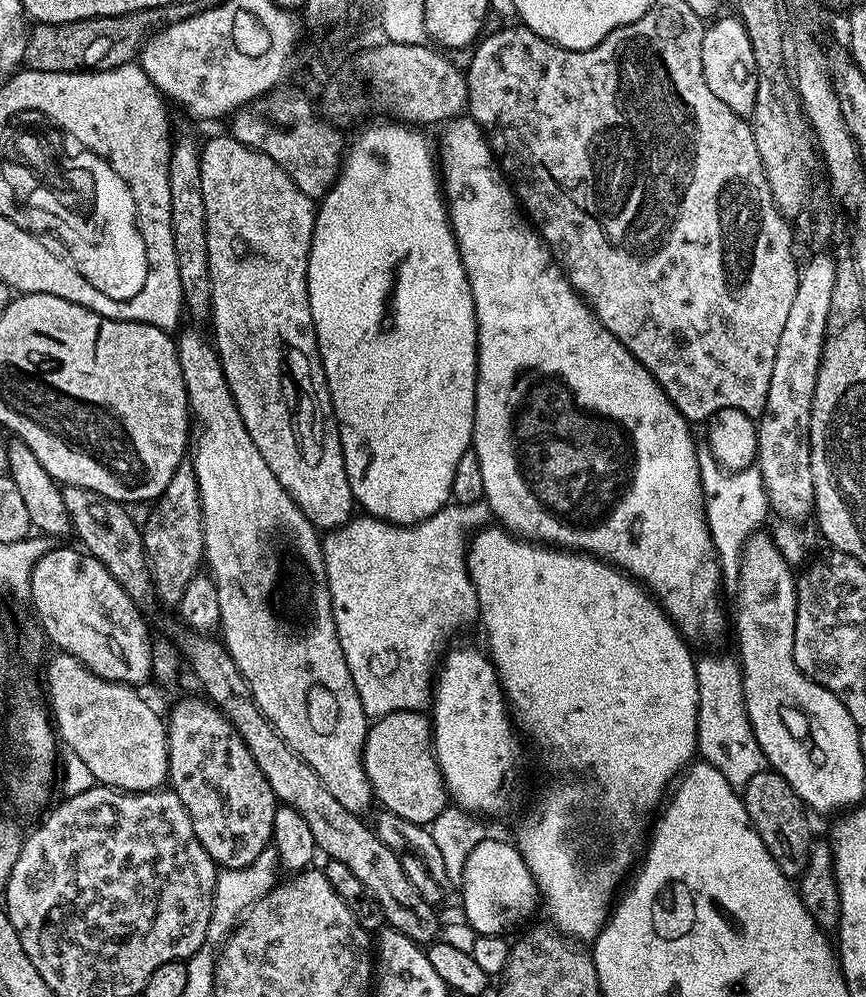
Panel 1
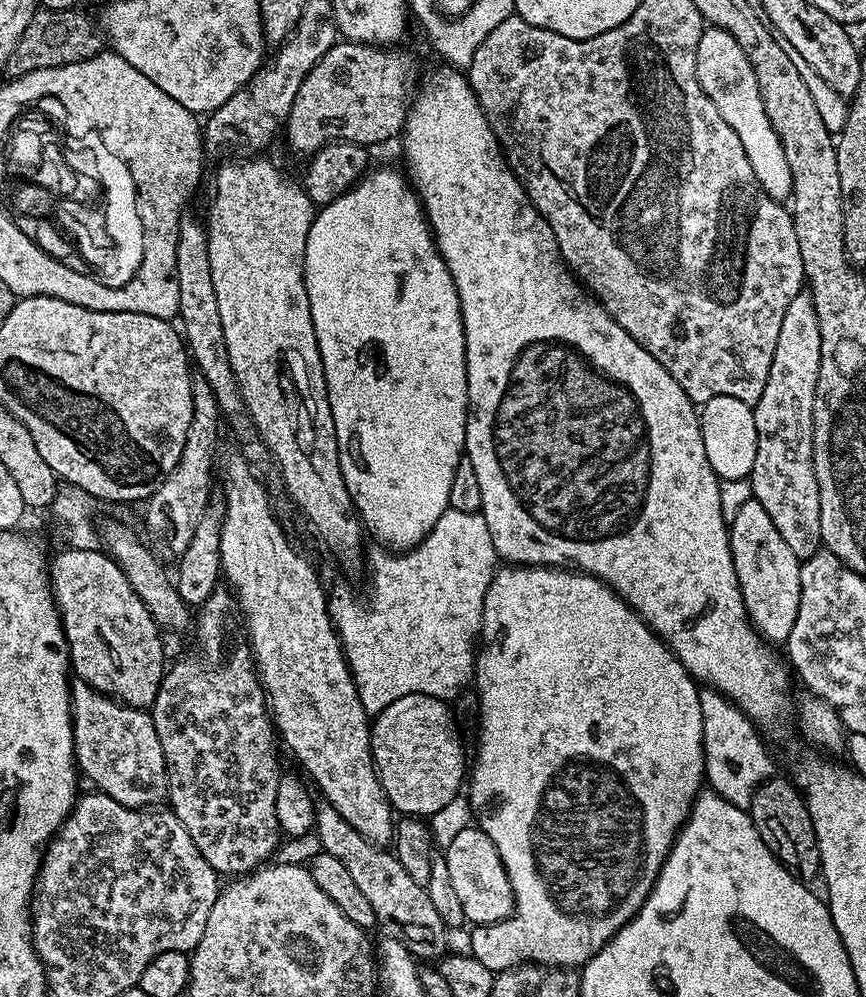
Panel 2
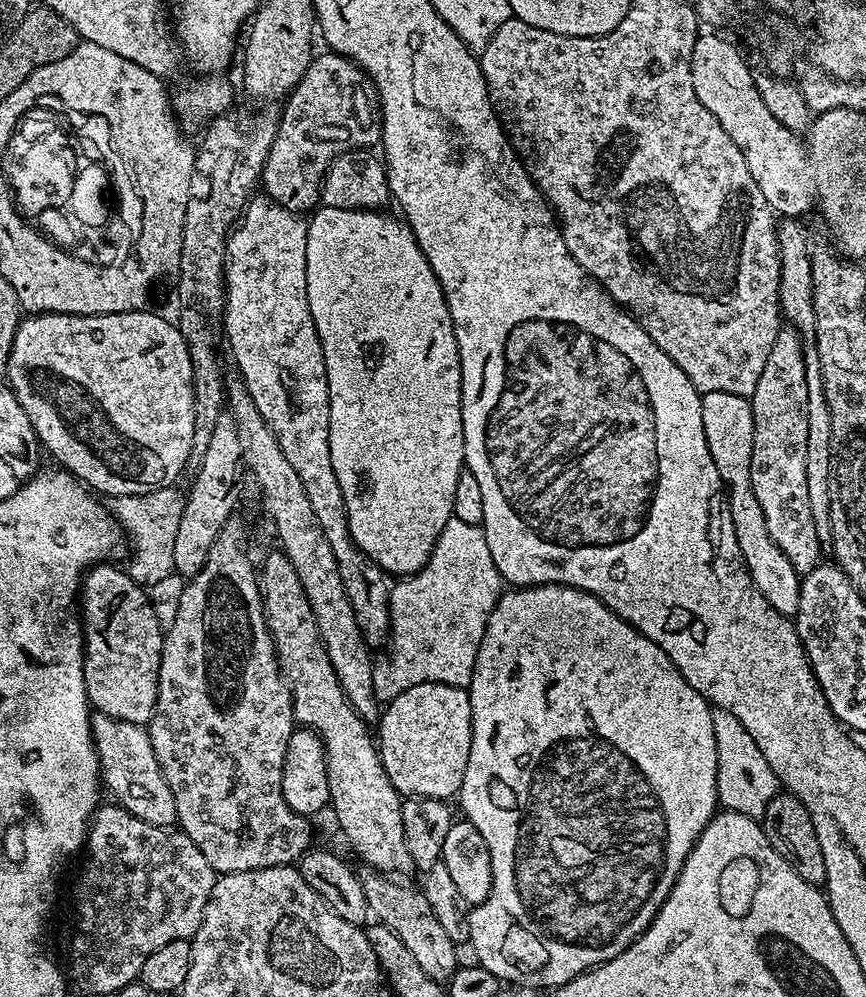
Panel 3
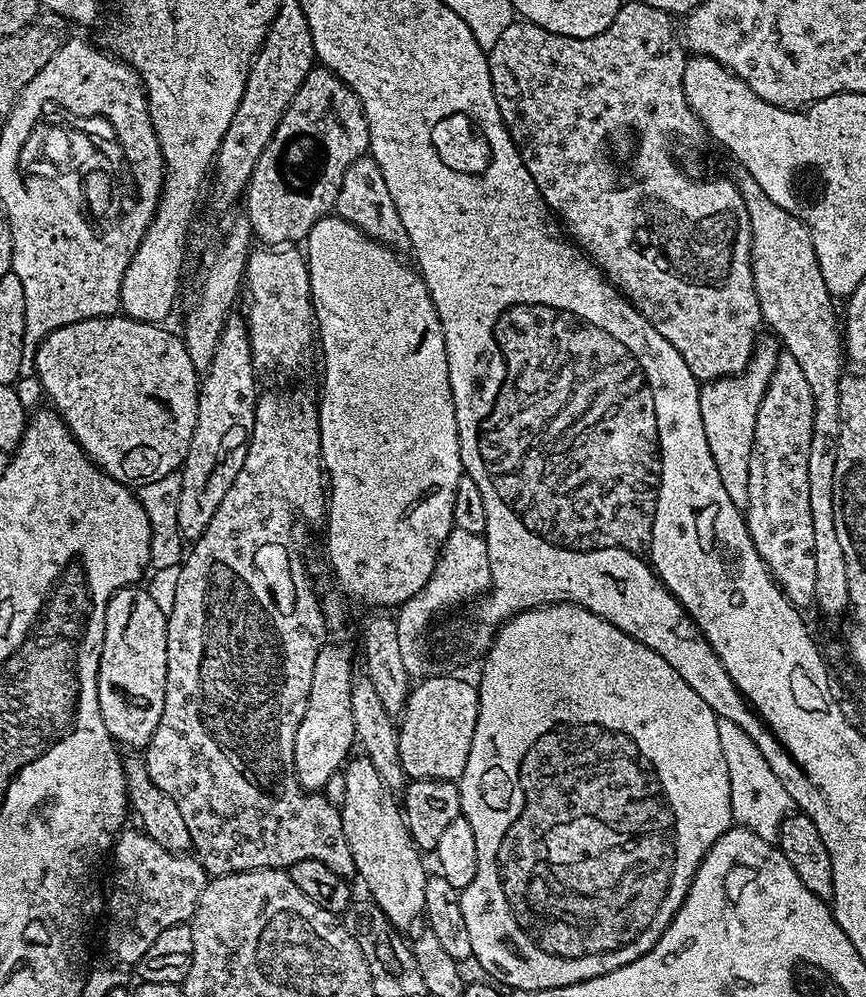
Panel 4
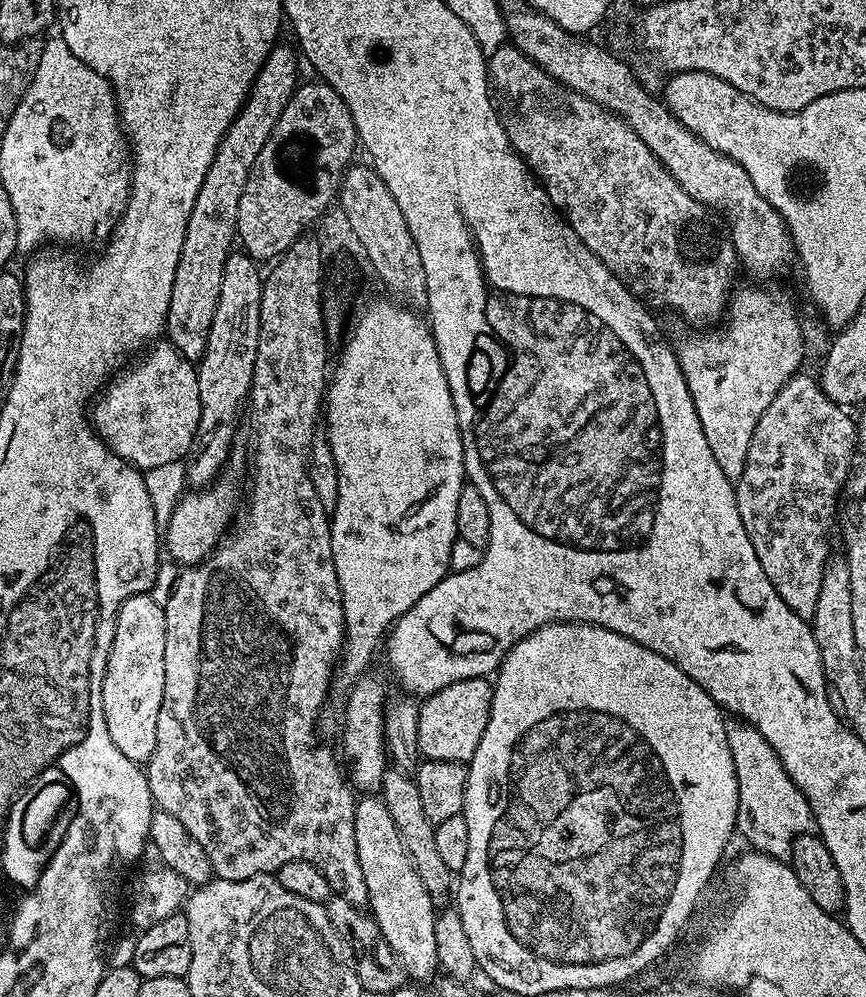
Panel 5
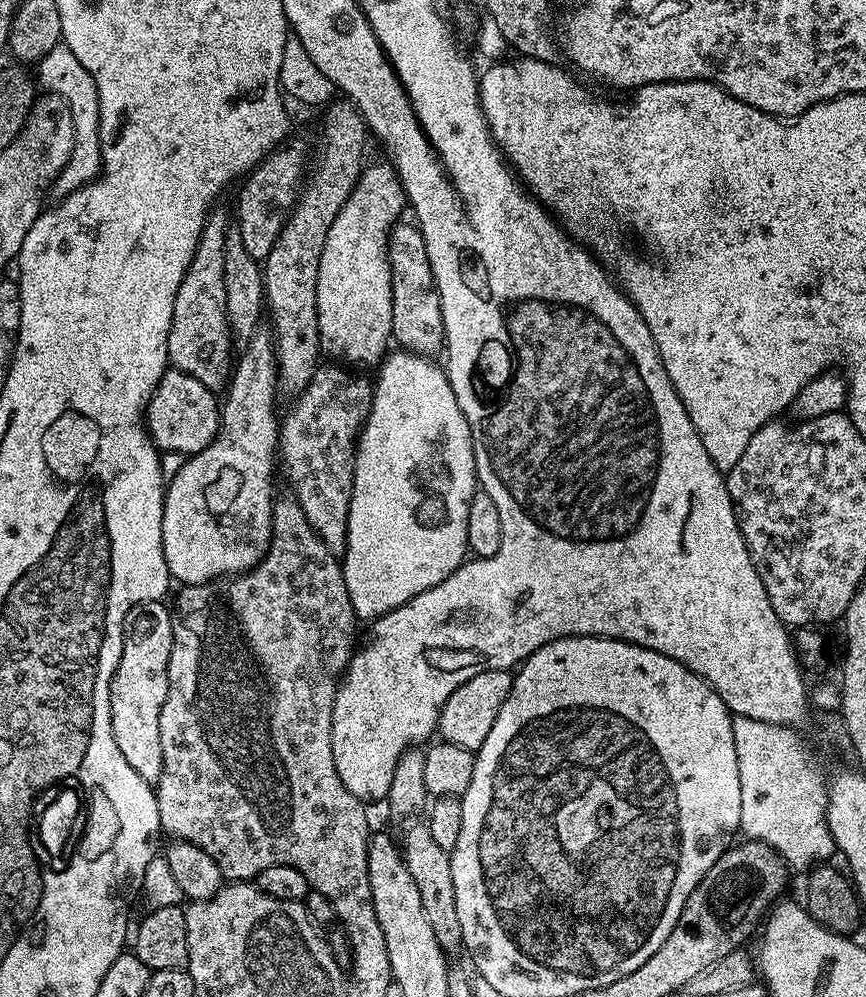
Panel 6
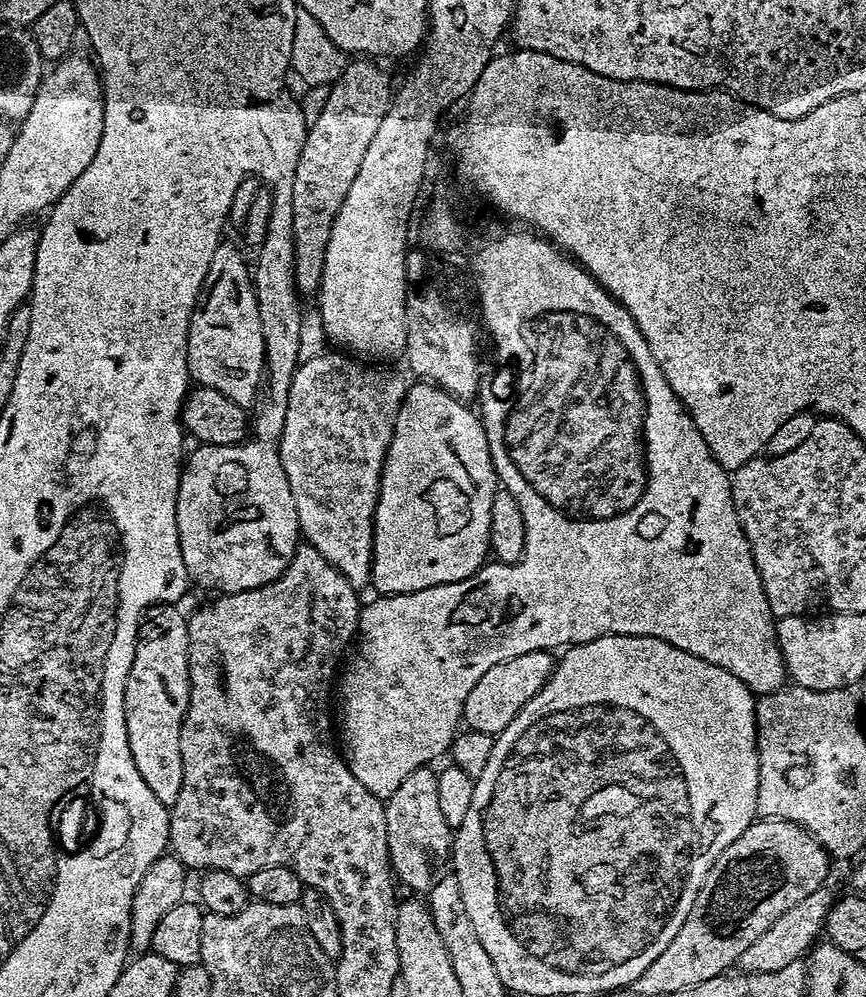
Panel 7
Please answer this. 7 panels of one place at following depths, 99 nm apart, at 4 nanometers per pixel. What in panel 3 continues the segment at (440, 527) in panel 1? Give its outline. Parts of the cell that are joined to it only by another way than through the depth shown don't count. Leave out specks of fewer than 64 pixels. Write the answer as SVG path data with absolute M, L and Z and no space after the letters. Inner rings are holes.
M455 518L448 520L426 566L412 576L397 579L391 585L392 635L387 649L388 664L377 663L372 669L376 699L387 702L402 694L402 690L410 690L410 686L418 686L422 682L467 688L472 680L482 634L486 634L486 622L501 595L500 571L498 566L494 566L494 554L490 554L490 542L486 542L483 527Z

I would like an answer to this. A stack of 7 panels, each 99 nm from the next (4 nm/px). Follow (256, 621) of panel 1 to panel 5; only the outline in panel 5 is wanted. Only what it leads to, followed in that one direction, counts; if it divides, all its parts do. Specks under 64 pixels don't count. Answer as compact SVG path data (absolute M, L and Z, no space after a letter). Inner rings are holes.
M372 794L357 799L354 842L358 846L362 878L366 878L367 907L378 924L382 938L390 945L413 981L431 981L438 972L438 951L435 946L438 908L432 905L435 904L434 898L426 886L422 886L422 878L406 846L402 846L402 838L398 838L398 826L394 826L394 818L390 818L390 810L386 810L383 799Z

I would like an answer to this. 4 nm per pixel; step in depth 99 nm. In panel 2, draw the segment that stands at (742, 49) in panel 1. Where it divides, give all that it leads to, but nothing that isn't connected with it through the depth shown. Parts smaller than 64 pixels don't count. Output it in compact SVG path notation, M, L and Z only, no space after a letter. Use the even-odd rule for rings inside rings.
M705 27L696 51L696 77L706 98L714 102L714 107L730 125L730 130L738 134L742 150L746 150L746 158L750 158L750 166L754 166L756 181L762 186L762 190L766 190L766 194L776 201L787 201L792 195L792 171L786 162L782 142L774 126L770 126L770 118L766 118L754 70L750 70L750 62L746 62L742 46L738 46L738 42L734 42L734 38L726 34L726 30Z

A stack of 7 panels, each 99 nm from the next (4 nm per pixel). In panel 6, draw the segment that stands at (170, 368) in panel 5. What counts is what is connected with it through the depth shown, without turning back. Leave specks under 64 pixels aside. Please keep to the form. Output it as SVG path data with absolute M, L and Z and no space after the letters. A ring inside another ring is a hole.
M169 370L158 382L148 403L146 431L161 453L200 452L206 446L210 446L220 428L220 409L221 405L215 391L208 389L197 378L186 372Z

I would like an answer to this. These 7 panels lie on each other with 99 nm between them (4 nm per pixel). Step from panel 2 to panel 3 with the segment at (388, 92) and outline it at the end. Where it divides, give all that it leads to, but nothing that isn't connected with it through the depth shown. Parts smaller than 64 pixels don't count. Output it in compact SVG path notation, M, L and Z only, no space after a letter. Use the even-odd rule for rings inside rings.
M331 50L313 55L306 74L283 101L284 113L279 113L274 144L266 154L266 166L260 175L263 195L291 212L308 214L320 204L320 187L328 167L343 152L368 150L380 144L380 97L372 81L361 72L353 60Z

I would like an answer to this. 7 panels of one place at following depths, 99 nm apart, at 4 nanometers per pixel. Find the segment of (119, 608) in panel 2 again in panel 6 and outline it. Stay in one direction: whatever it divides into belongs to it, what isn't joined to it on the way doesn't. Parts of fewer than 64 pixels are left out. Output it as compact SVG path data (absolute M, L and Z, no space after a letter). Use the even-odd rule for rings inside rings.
M143 600L129 610L124 619L124 645L122 658L110 682L110 718L114 730L114 742L122 750L126 762L138 770L140 777L150 785L155 785L162 774L162 742L158 734L158 718L168 693L168 663L172 649L172 612L167 603L158 600Z

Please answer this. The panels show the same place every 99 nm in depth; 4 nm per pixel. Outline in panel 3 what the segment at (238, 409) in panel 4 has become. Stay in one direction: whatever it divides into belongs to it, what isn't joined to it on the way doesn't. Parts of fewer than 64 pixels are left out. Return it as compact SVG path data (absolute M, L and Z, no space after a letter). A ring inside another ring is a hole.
M222 414L214 426L214 431L210 436L210 442L207 443L206 452L203 454L199 470L192 478L192 486L189 492L186 492L183 499L180 522L174 545L174 569L184 578L190 578L205 565L206 555L210 552L215 538L224 528L227 520L233 517L234 504L236 502L236 492L233 489L238 478L238 470L241 471L243 460L241 458L241 447L239 445L238 430L234 426L232 418Z

